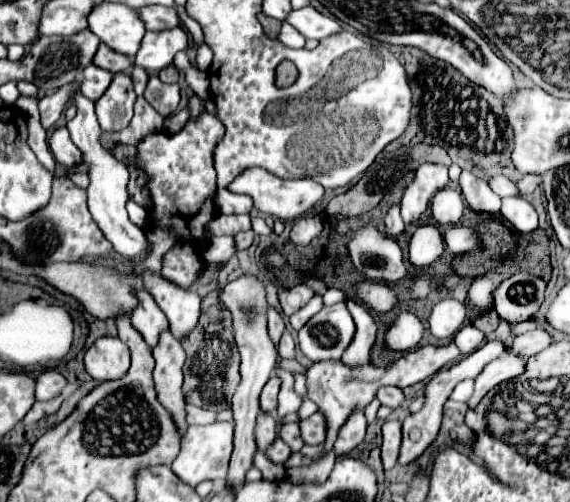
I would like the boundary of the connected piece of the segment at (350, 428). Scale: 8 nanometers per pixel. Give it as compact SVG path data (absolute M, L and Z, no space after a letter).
M355 413L349 417L349 421L341 427L339 437L333 445L335 457L345 457L349 455L363 439L365 439L365 429L367 429L367 421L363 413Z

